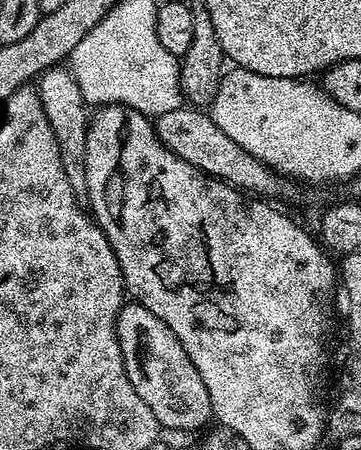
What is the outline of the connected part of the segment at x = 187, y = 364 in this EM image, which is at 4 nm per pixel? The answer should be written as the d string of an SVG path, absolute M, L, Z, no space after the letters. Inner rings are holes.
M144 309L137 319L133 319L133 327L137 327L137 335L125 335L129 343L125 343L121 355L123 358L129 355L129 347L137 347L137 339L141 339L141 347L149 347L149 359L141 359L141 369L138 371L140 375L149 375L149 379L141 379L145 387L141 387L139 397L149 391L147 405L162 428L170 427L173 431L199 430L208 419L214 418L211 397L207 393L207 385L203 385L203 377L199 377L199 369L195 369L175 333L171 333L168 325L159 321L155 313L145 315ZM153 347L161 347L161 351L153 351ZM165 367L169 367L169 375L165 375Z

